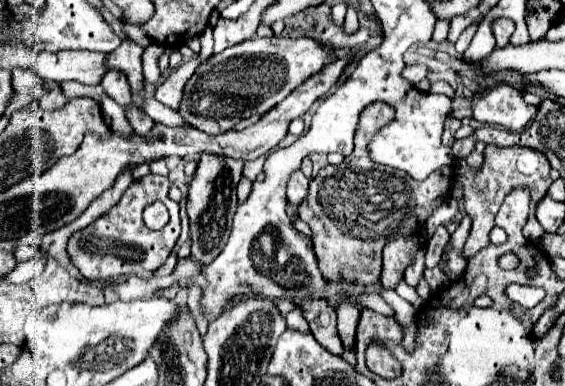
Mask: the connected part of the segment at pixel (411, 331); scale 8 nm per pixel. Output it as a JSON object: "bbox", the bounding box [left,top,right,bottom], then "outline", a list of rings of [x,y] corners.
{"bbox":[381,290,417,352],"outline":[[[381,290],[383,300],[395,310],[395,322],[403,328],[403,340],[401,346],[405,348],[405,352],[413,352],[415,348],[415,332],[417,332],[417,322],[415,322],[415,308],[403,300],[395,290]]]}

